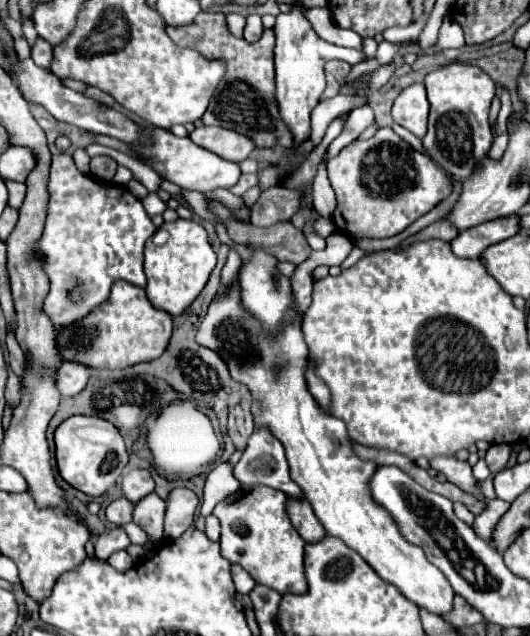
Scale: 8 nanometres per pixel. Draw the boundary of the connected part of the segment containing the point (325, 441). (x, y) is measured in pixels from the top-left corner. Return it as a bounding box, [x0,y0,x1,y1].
[196,235,454,616]

